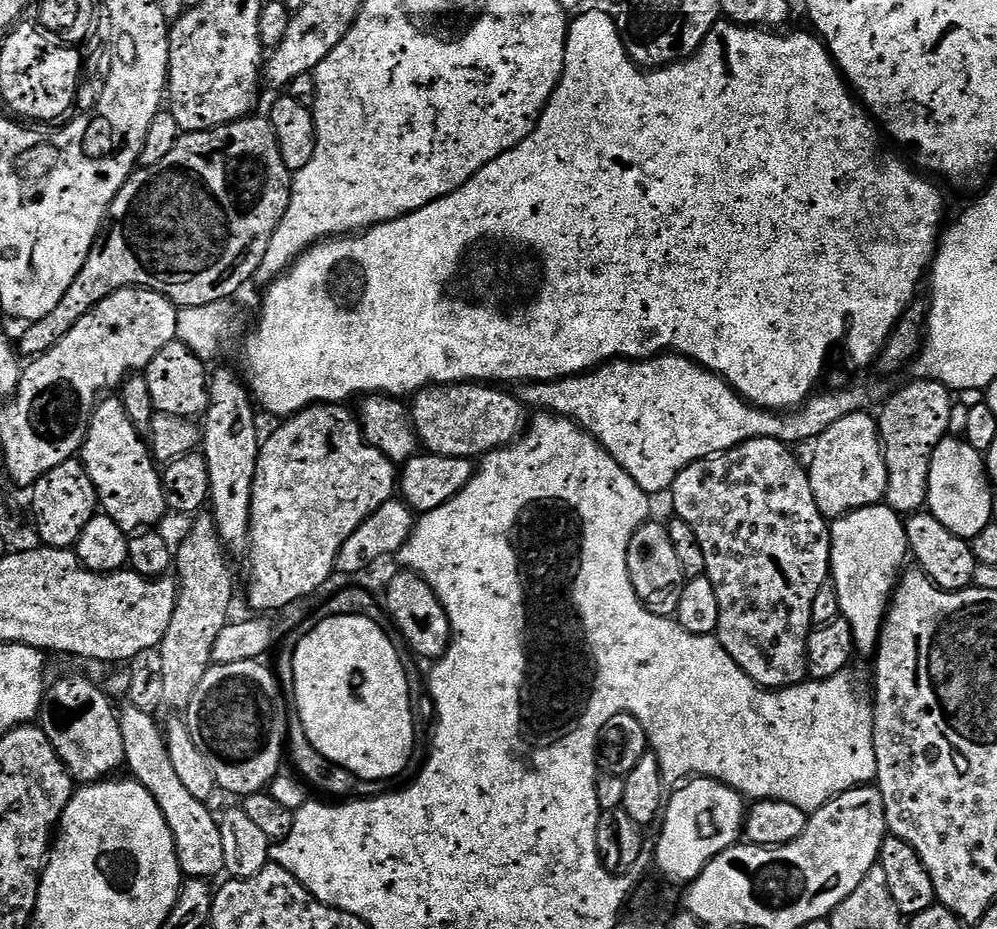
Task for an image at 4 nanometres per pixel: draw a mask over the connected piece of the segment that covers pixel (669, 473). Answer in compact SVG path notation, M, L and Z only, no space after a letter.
M661 354L646 360L609 360L607 364L590 372L581 372L578 376L524 382L519 388L521 404L544 414L567 416L580 425L610 453L614 462L622 466L622 470L626 470L626 474L630 474L630 478L634 478L634 482L638 482L640 489L649 494L667 493L674 478L688 464L730 450L747 440L774 438L789 446L797 446L803 440L814 442L823 432L830 430L834 422L855 412L868 412L872 407L875 409L883 405L894 391L893 385L888 385L884 380L860 380L857 384L848 384L845 388L838 389L837 392L821 391L805 400L795 410L769 410L748 403L726 383L723 376L679 354Z

